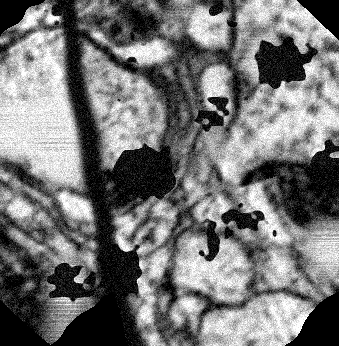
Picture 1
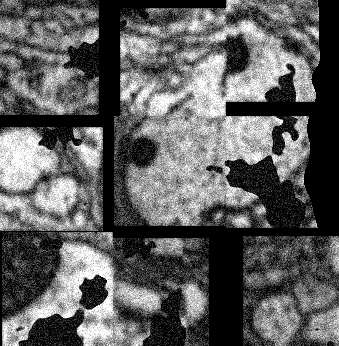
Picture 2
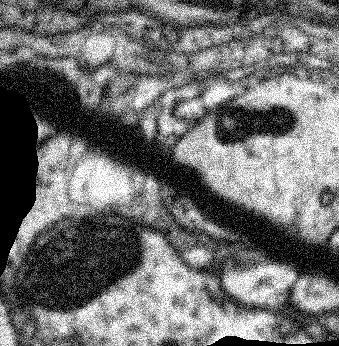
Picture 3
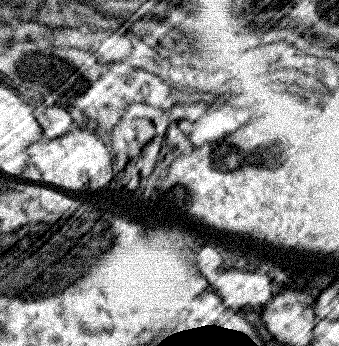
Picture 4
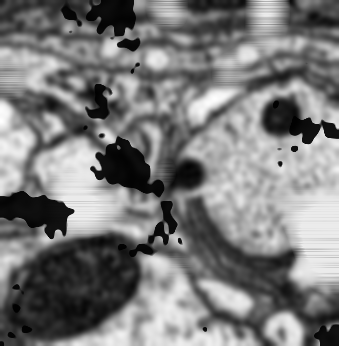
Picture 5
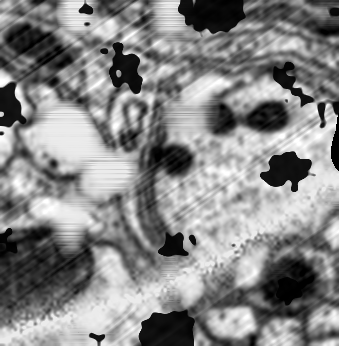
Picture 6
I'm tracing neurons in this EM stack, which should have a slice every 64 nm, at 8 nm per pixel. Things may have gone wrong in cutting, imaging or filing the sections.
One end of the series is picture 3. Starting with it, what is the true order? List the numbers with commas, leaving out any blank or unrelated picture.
3, 4, 6, 1, 5, 2

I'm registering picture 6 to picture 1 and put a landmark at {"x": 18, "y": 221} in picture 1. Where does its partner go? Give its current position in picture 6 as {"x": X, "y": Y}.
{"x": 239, "y": 36}

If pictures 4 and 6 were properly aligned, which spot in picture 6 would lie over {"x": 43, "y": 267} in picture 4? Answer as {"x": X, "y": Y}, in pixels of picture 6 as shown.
{"x": 30, "y": 286}

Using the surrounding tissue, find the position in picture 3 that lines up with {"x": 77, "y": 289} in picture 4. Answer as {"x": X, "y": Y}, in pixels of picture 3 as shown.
{"x": 113, "y": 286}

